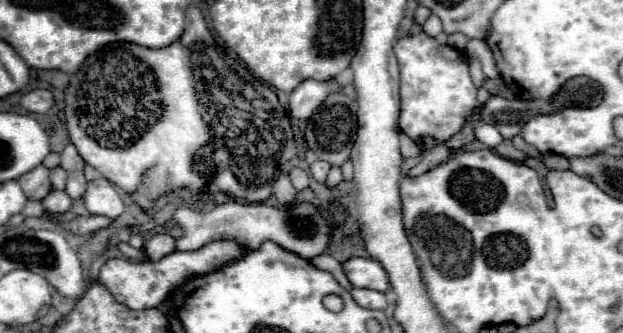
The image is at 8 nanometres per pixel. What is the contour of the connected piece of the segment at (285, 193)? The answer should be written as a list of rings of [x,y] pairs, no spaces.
[[[281,173],[281,177],[275,181],[273,193],[275,193],[277,201],[281,205],[285,205],[285,207],[289,207],[289,205],[293,205],[297,201],[297,191],[293,189],[293,185],[291,185],[291,181],[289,181],[289,177],[285,173]]]

